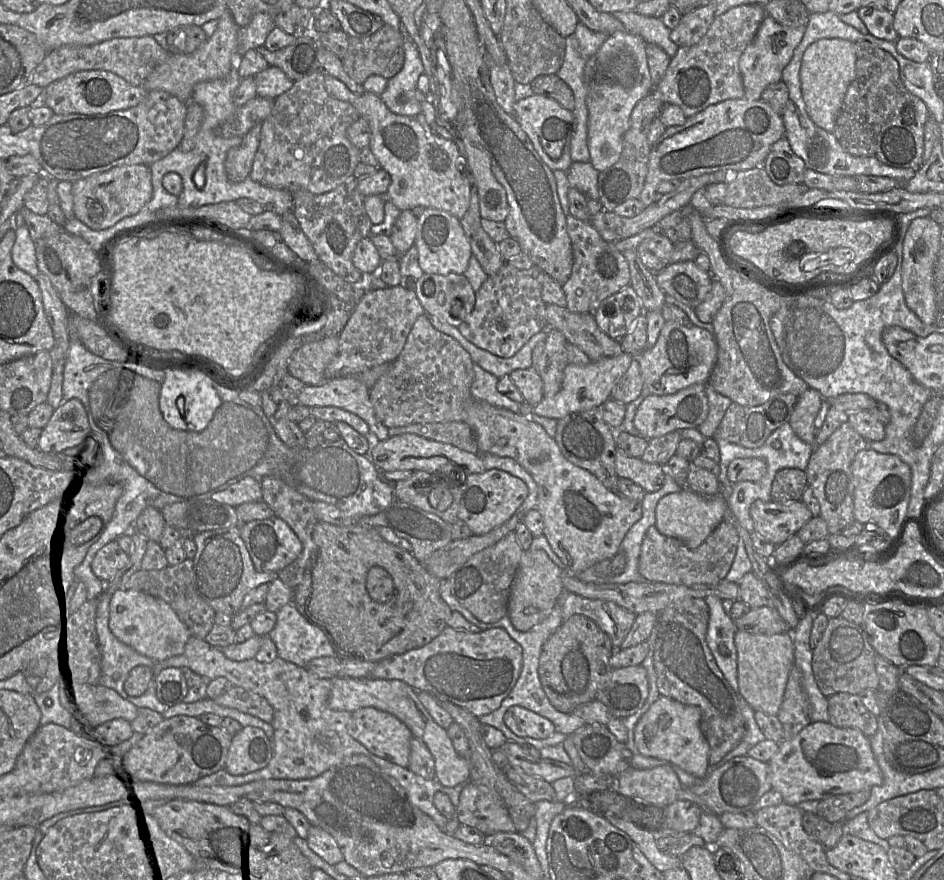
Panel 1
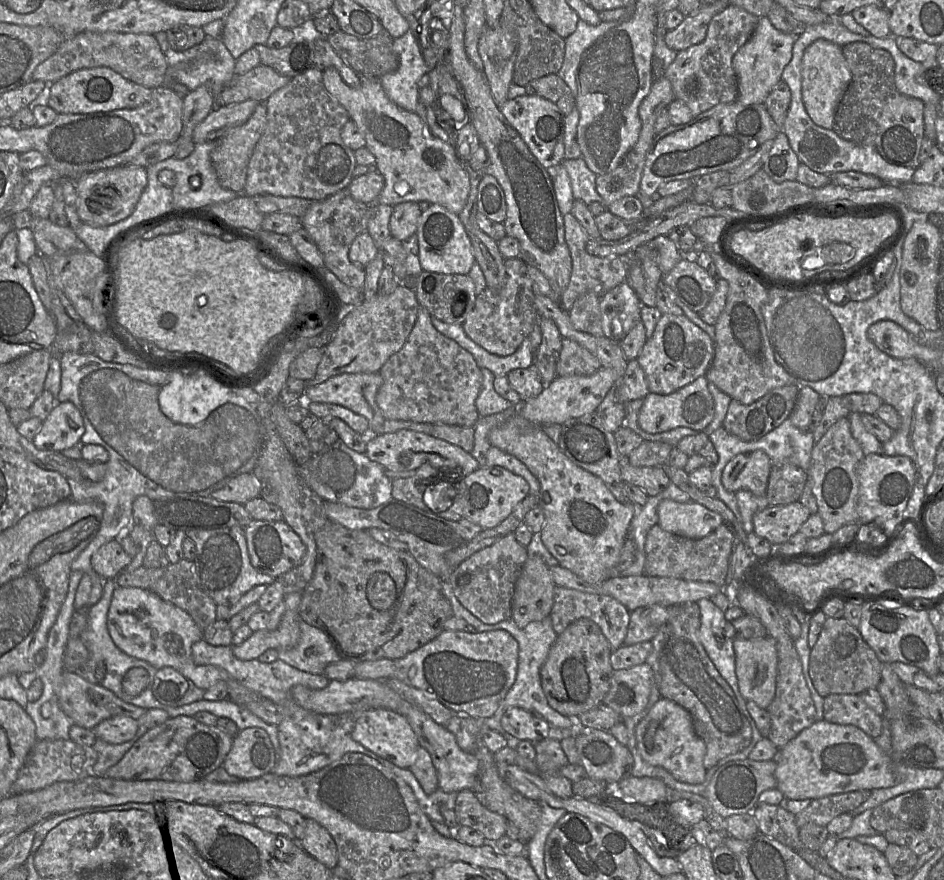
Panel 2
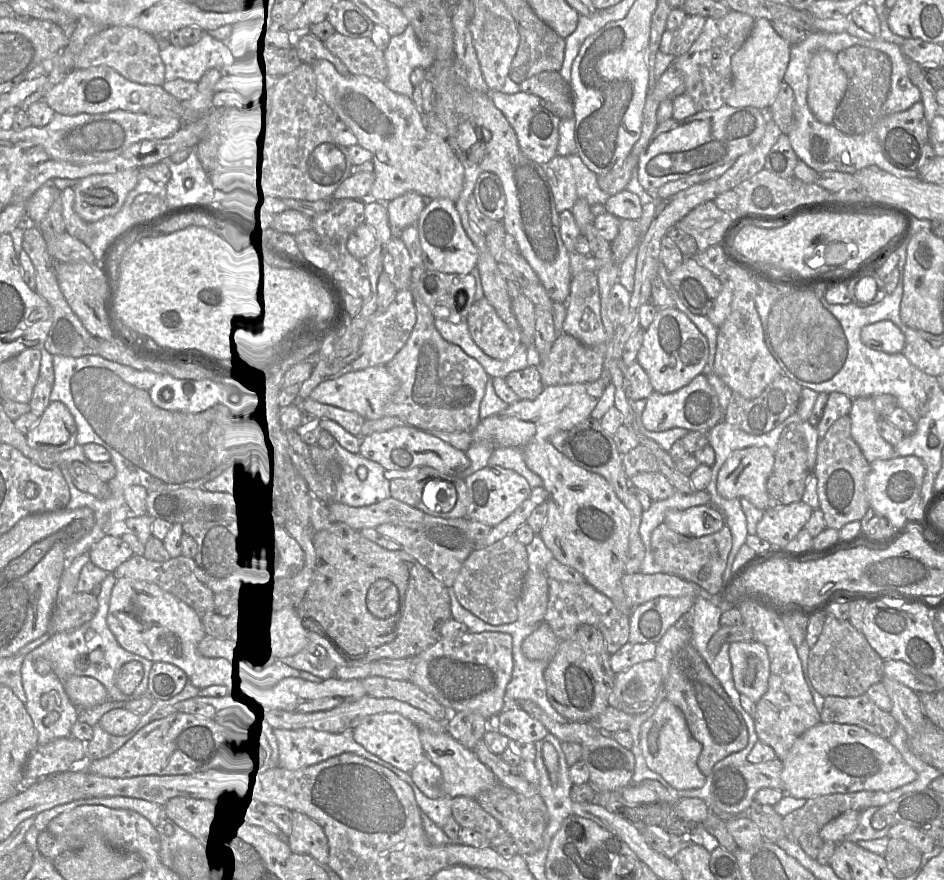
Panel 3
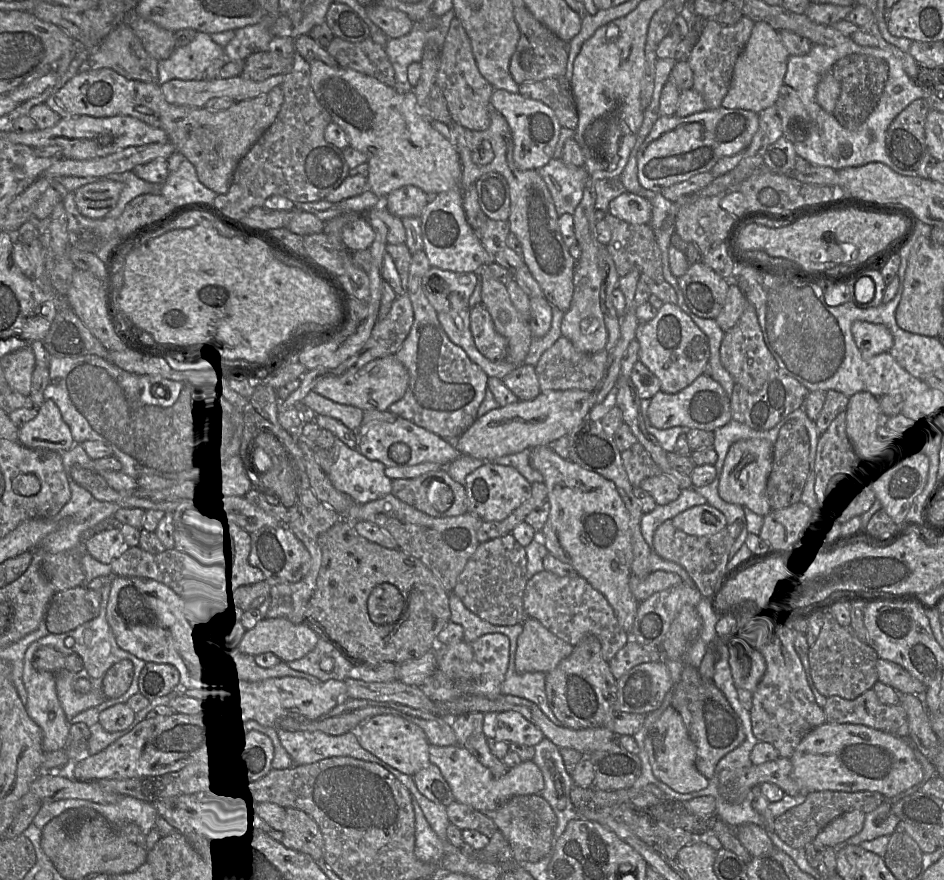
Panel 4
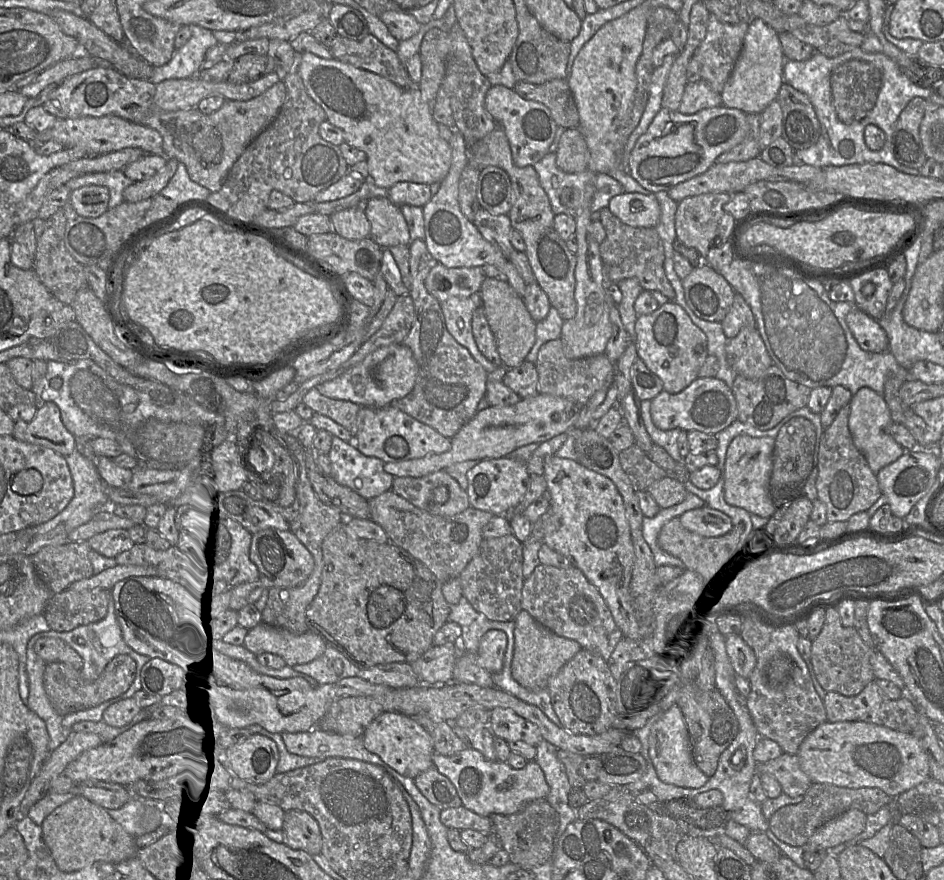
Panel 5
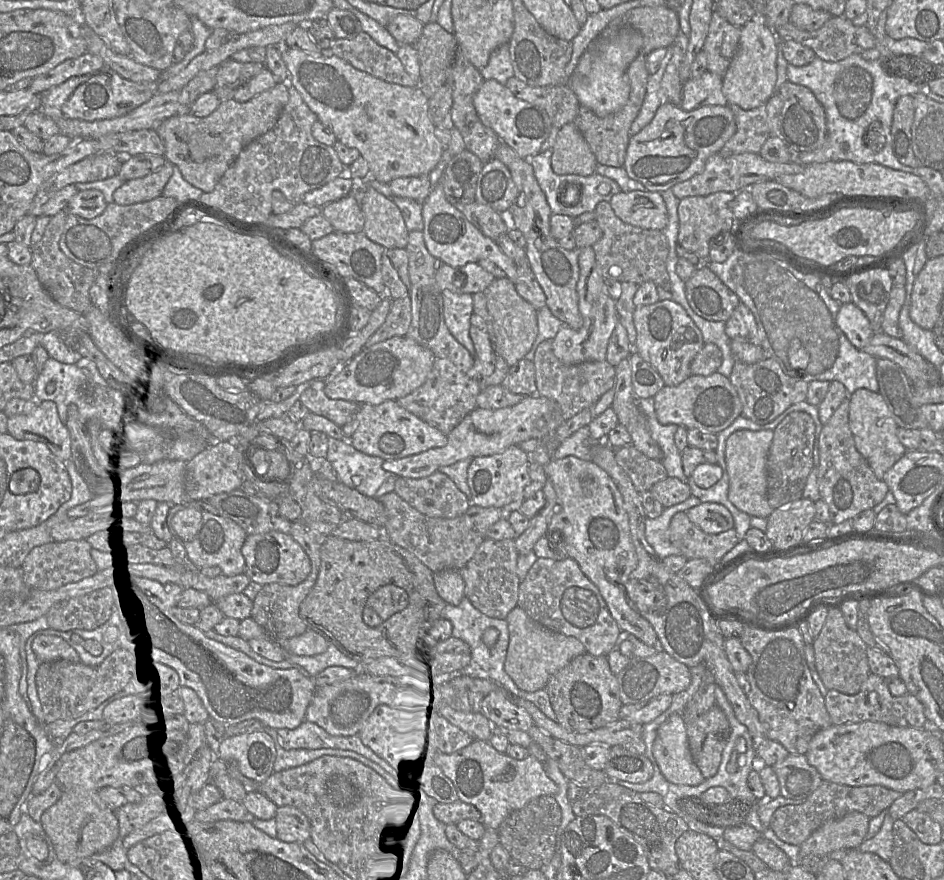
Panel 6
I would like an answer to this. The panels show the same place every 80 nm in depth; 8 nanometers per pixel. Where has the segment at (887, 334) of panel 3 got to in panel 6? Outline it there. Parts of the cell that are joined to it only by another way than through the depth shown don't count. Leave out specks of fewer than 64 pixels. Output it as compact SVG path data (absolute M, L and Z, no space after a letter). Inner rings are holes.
M852 302L841 305L836 323L851 344L858 349L867 346L875 333L867 316Z

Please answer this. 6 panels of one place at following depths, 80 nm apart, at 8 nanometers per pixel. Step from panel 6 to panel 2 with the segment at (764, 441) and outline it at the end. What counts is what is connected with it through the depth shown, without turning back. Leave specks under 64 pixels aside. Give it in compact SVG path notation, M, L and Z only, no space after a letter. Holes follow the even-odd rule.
M762 450L740 453L724 467L721 481L731 492L749 490L756 496L766 496L772 462Z

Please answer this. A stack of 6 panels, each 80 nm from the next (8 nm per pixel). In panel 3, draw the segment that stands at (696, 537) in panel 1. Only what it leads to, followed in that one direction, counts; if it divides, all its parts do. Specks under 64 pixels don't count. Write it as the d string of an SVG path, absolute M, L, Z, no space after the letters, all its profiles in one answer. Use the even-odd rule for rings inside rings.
M699 505L684 510L668 510L663 523L681 535L701 537L718 532L724 526L724 519L715 507Z

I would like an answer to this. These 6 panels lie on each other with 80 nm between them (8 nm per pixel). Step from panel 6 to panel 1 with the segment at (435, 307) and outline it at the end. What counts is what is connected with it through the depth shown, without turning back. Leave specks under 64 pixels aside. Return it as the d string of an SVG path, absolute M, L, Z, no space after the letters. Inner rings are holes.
M425 313L416 319L401 353L370 389L369 397L378 420L387 428L413 423L465 422L466 406L473 399L470 392L473 380L469 353L454 338L434 328Z

